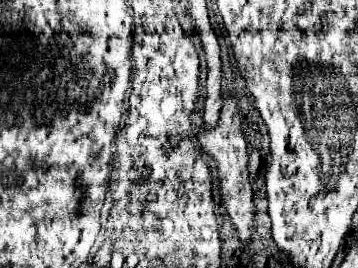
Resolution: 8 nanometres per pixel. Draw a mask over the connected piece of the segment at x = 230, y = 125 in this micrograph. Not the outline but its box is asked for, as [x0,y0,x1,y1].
[197,94,255,248]

